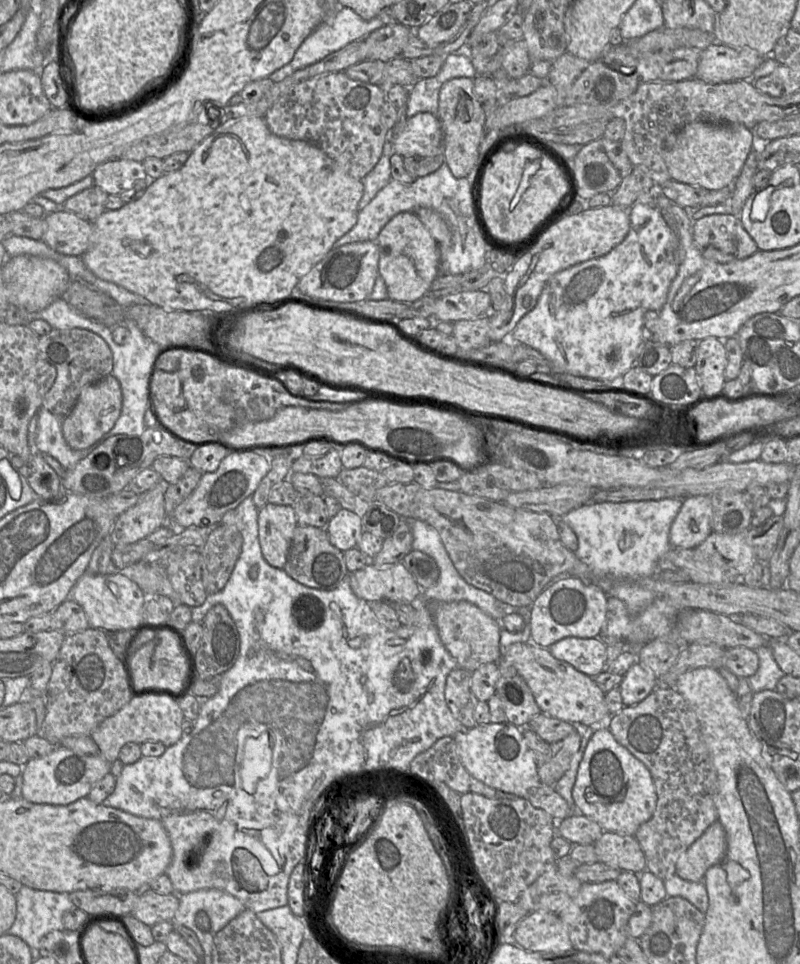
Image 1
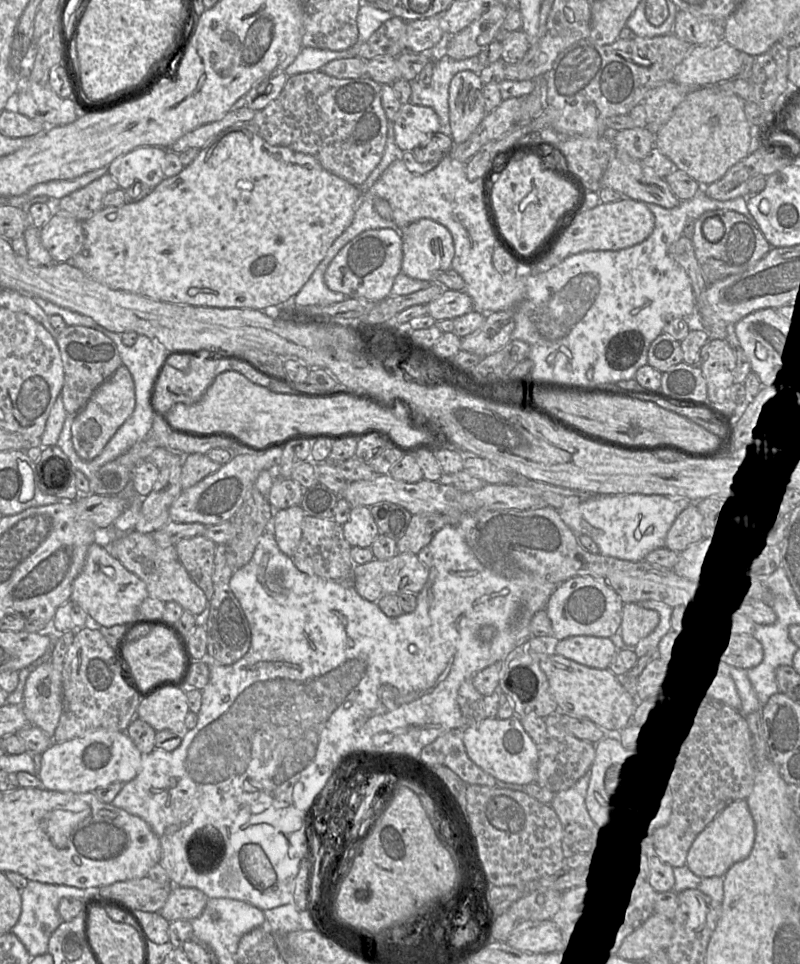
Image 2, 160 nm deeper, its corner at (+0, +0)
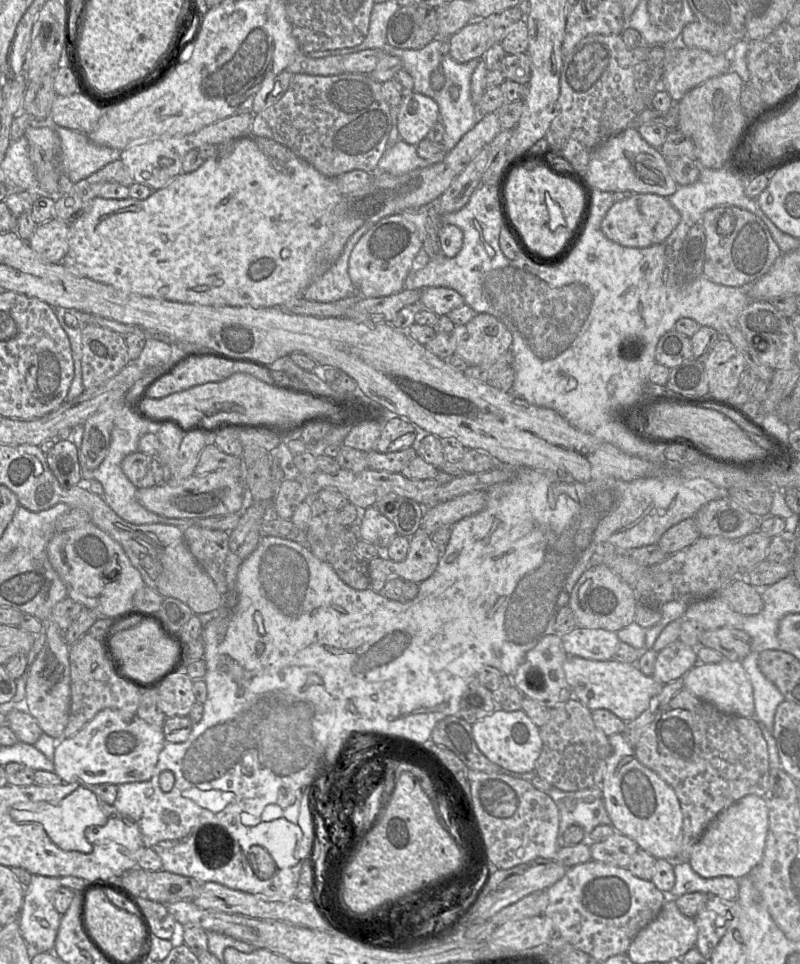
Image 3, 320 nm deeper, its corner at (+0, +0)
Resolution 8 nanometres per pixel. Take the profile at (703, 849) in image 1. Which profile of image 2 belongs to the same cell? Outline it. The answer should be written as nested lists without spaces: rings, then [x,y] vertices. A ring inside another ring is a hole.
[[[738,800],[723,809],[692,843],[685,866],[701,878],[723,877],[735,863],[748,857],[755,840],[755,823],[746,800]]]

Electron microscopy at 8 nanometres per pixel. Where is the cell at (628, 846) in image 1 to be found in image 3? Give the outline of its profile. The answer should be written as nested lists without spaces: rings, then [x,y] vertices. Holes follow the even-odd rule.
[[[614,832],[600,842],[589,844],[593,860],[626,868],[632,856],[639,849],[634,840],[620,832]]]

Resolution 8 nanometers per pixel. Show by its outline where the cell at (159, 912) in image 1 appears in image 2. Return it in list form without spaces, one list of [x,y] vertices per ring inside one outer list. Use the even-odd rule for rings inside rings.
[[[174,886],[159,913],[168,922],[193,920],[202,913],[208,899],[196,888]]]

